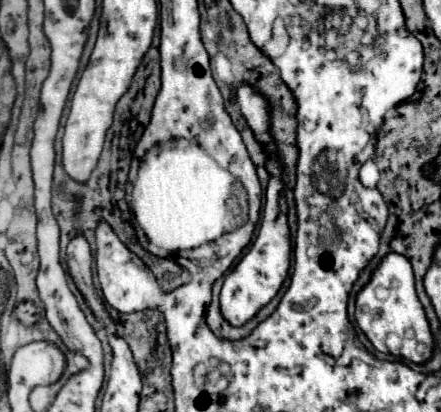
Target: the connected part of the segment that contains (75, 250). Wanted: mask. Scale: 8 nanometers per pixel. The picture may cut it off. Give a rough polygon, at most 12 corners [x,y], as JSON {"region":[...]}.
{"region":[[83,234],[67,244],[67,268],[91,312],[107,312],[91,280]]}

